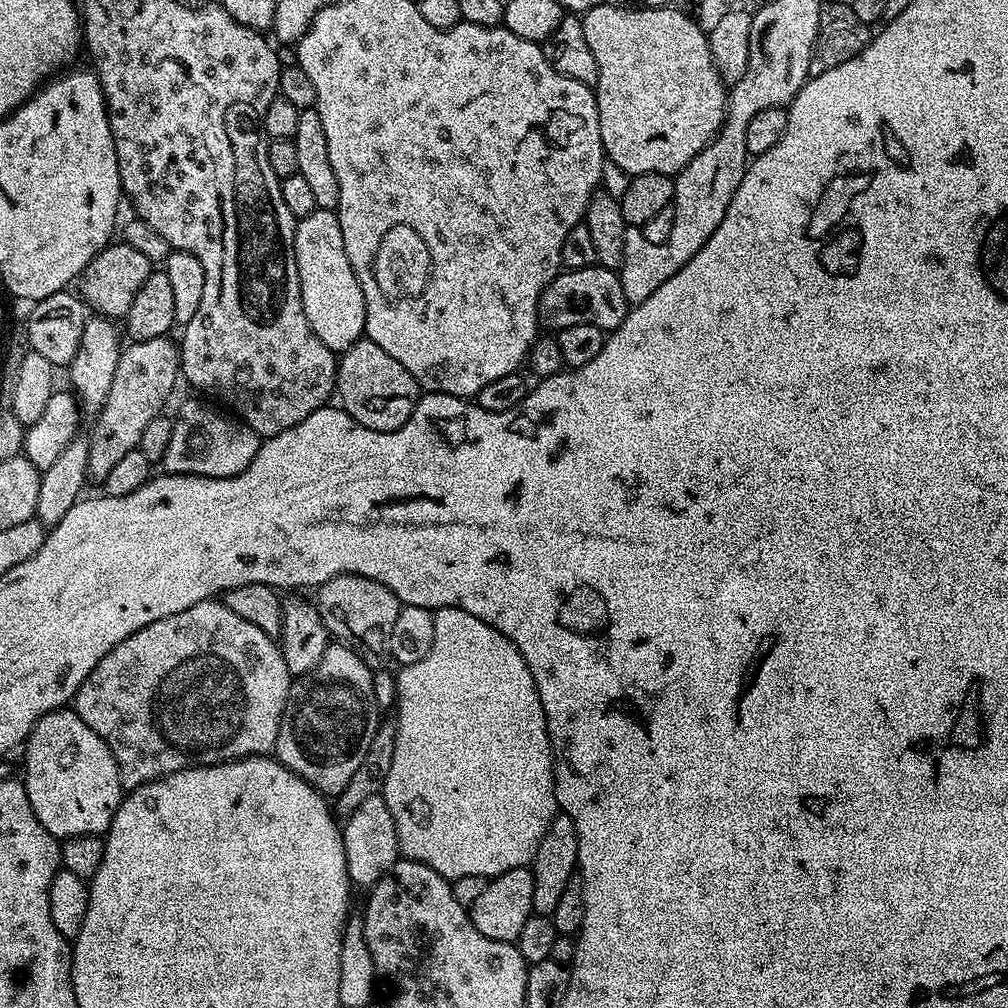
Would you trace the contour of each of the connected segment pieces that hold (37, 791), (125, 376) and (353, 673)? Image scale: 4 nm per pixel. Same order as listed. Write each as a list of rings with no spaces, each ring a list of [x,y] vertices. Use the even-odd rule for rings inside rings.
[[[71,707],[47,712],[34,726],[23,745],[24,776],[22,783],[38,814],[38,822],[51,836],[98,836],[107,833],[122,799],[120,771],[114,754],[82,722]]]
[[[168,336],[129,343],[121,351],[118,366],[114,369],[114,383],[102,410],[95,413],[96,422],[92,433],[86,436],[88,442],[88,474],[93,481],[102,482],[110,469],[130,450],[140,447],[142,433],[150,418],[165,411],[164,403],[176,384],[176,376],[181,375],[180,354],[175,343]],[[129,347],[129,348],[128,348]]]
[[[329,643],[316,667],[316,681],[313,682],[312,688],[303,688],[300,685],[303,683],[300,682],[293,683],[292,689],[288,692],[282,722],[278,726],[275,759],[328,798],[334,798],[343,790],[346,782],[350,782],[350,774],[358,770],[358,765],[361,764],[382,719],[381,709],[377,708],[374,702],[373,669],[367,668],[364,664],[367,664],[365,657],[349,648],[347,644]]]

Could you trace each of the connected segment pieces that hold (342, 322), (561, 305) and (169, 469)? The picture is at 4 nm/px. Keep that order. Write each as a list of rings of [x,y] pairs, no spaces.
[[[317,208],[309,216],[299,217],[294,234],[294,262],[298,266],[298,282],[302,290],[302,310],[310,330],[322,338],[332,352],[343,354],[364,336],[366,302],[362,286],[346,258],[342,246],[342,226],[335,211]]]
[[[594,263],[588,268],[562,270],[540,291],[538,315],[540,324],[548,330],[566,326],[598,326],[605,334],[612,332],[628,317],[630,305],[622,294],[622,282],[613,269]]]
[[[196,400],[186,401],[181,406],[180,413],[175,413],[172,421],[170,446],[166,446],[166,454],[162,461],[163,471],[168,474],[226,478],[246,470],[246,466],[250,466],[260,449],[262,440],[249,424],[228,416],[223,416],[222,413],[215,412]]]

